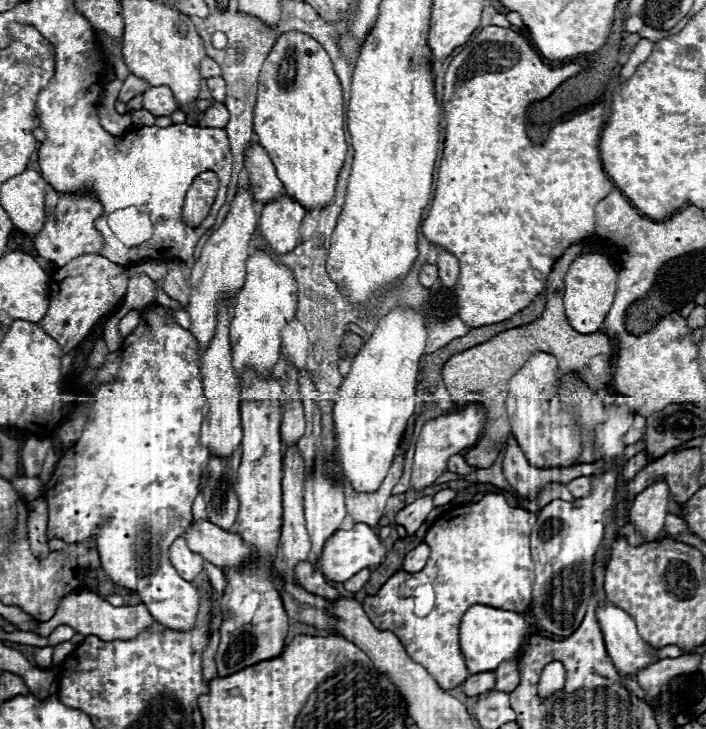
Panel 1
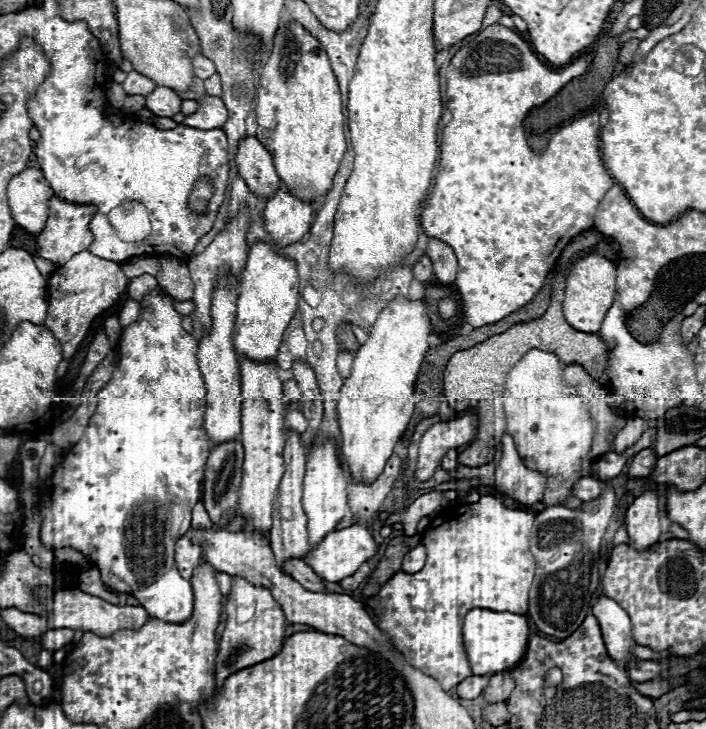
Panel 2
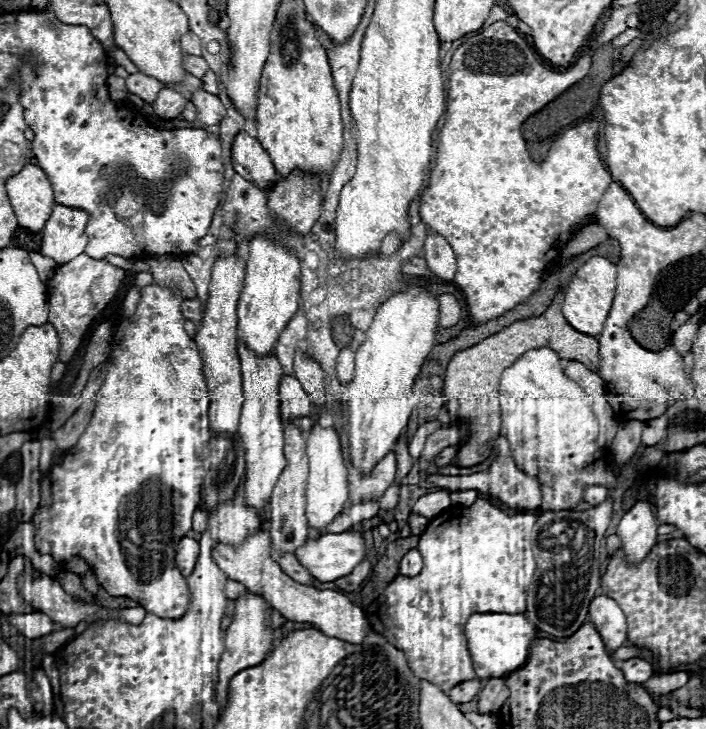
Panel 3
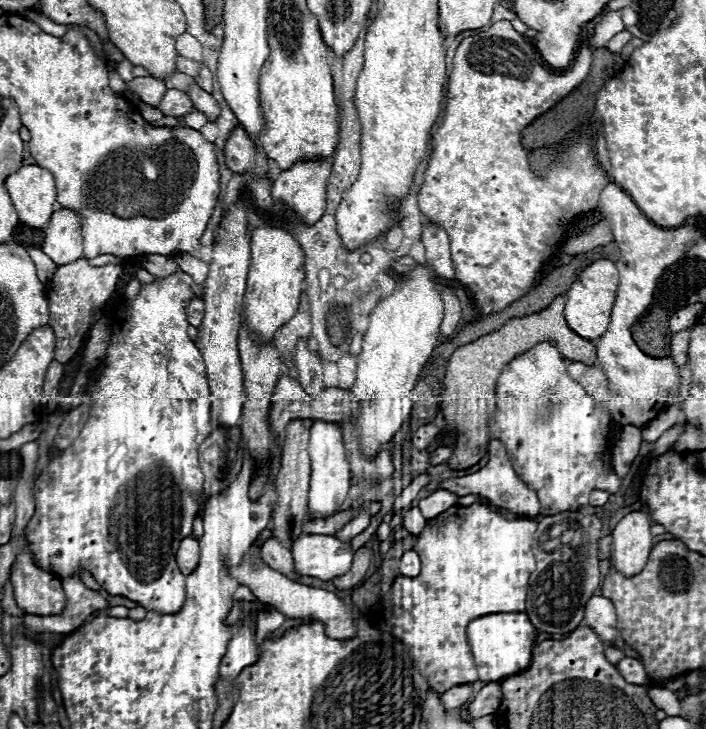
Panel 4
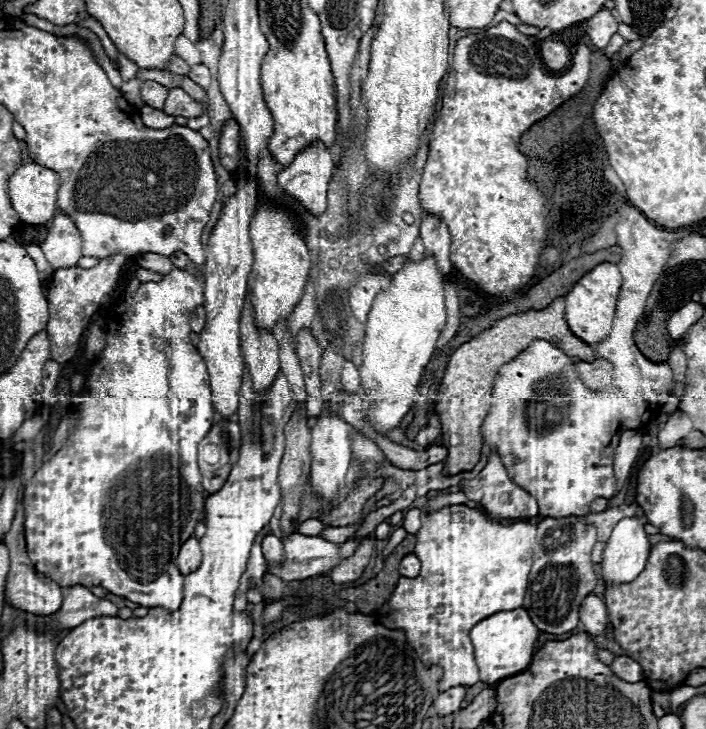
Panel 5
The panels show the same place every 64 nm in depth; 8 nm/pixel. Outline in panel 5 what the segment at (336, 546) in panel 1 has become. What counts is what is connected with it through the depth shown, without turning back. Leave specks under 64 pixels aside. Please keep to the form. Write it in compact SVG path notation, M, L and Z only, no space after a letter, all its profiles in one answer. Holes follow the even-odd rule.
M292 534L284 540L284 550L288 556L286 562L282 566L268 566L268 572L286 582L326 574L346 560L340 556L338 544L320 536Z

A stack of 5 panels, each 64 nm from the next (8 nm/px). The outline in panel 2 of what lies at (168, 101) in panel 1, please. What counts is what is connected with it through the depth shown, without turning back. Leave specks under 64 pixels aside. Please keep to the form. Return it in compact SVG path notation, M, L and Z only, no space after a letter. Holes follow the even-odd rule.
M156 86L154 92L146 96L146 108L156 116L172 118L174 114L180 112L180 106L182 106L182 98L166 86Z

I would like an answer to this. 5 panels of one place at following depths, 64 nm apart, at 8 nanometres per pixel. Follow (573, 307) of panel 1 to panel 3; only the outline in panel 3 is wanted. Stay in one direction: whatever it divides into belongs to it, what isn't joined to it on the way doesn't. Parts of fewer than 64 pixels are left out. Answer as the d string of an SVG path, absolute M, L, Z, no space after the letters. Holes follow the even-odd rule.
M592 256L576 270L576 274L568 282L566 300L562 306L564 318L570 322L570 326L574 330L588 334L588 336L598 336L602 332L604 320L610 312L610 306L614 300L614 290L616 290L616 266L602 256Z

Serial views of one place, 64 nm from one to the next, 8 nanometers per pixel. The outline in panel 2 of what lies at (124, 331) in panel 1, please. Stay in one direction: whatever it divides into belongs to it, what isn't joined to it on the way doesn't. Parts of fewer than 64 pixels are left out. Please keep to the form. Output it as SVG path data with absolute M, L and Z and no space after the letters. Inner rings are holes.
M126 302L124 308L122 308L122 314L120 314L120 324L122 324L122 328L128 328L130 324L134 324L136 318L138 318L138 314L140 314L138 302Z

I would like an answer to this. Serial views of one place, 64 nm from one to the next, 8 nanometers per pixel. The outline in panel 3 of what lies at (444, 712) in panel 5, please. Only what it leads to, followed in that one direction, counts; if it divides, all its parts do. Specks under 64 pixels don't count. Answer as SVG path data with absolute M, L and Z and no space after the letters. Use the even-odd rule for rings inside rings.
M472 678L472 680L460 682L458 686L454 686L454 688L448 692L448 696L450 696L452 702L456 702L456 704L470 702L470 700L480 692L480 686L482 686L482 680L480 680L480 678Z

